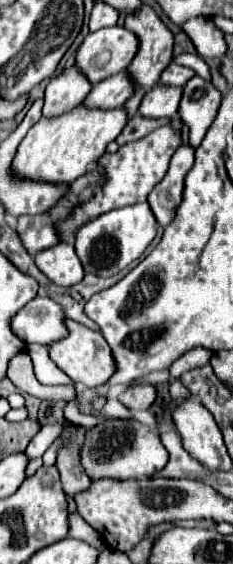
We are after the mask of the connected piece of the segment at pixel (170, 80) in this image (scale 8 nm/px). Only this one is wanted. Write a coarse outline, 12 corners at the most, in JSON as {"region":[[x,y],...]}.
{"region":[[170,63],[160,77],[162,85],[182,87],[194,71]]}

